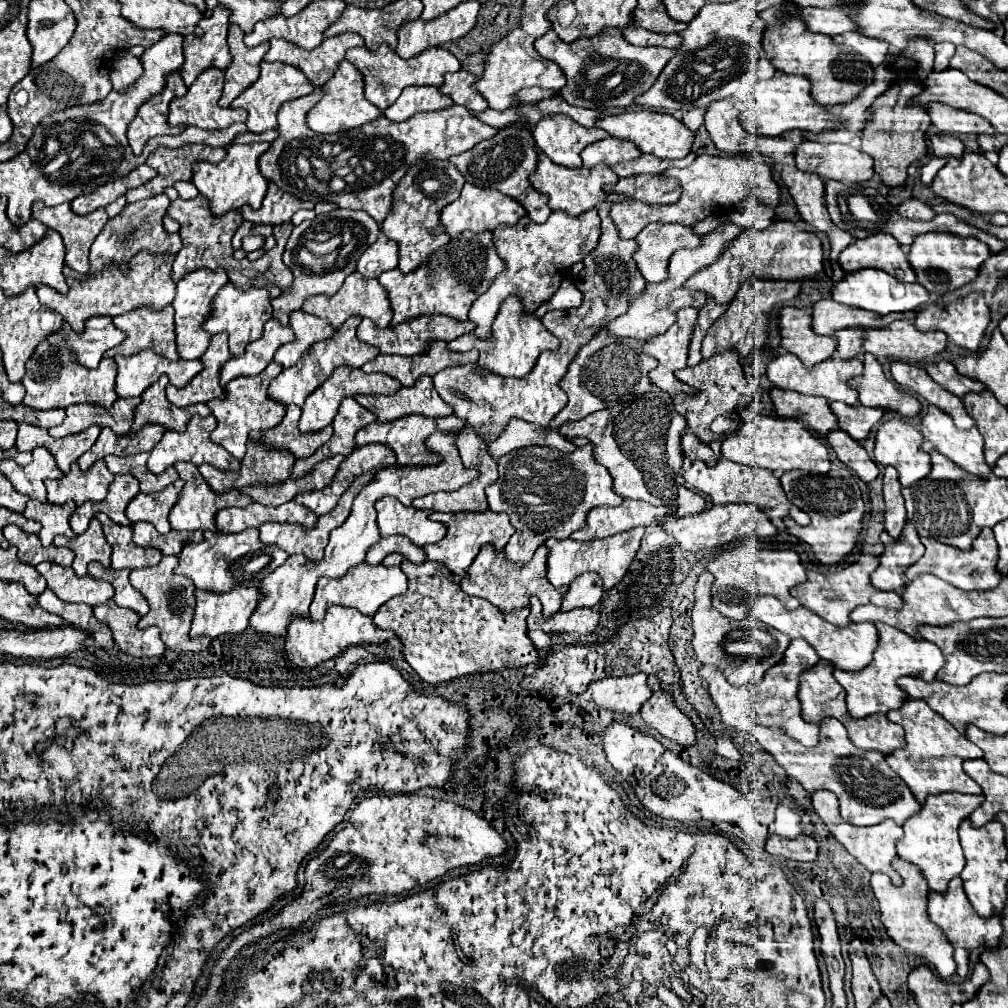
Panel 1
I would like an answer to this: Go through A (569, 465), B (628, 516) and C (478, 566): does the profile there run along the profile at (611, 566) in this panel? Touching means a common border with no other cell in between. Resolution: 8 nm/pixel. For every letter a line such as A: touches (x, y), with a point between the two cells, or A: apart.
A: touches (556, 538)
B: touches (606, 536)
C: touches (547, 570)

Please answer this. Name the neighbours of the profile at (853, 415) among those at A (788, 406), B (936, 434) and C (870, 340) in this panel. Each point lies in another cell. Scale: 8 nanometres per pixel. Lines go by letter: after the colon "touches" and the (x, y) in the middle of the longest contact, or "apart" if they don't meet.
A: touches (834, 414)
B: apart
C: apart

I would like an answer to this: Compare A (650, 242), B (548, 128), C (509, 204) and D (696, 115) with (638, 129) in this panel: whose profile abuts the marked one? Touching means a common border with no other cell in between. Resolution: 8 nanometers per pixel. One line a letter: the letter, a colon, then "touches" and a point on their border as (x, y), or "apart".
A: apart
B: touches (603, 129)
C: apart
D: touches (686, 127)

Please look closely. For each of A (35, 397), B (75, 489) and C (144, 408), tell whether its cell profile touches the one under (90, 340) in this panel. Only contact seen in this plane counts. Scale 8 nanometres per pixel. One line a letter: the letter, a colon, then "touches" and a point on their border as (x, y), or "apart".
A: touches (75, 355)
B: apart
C: apart

